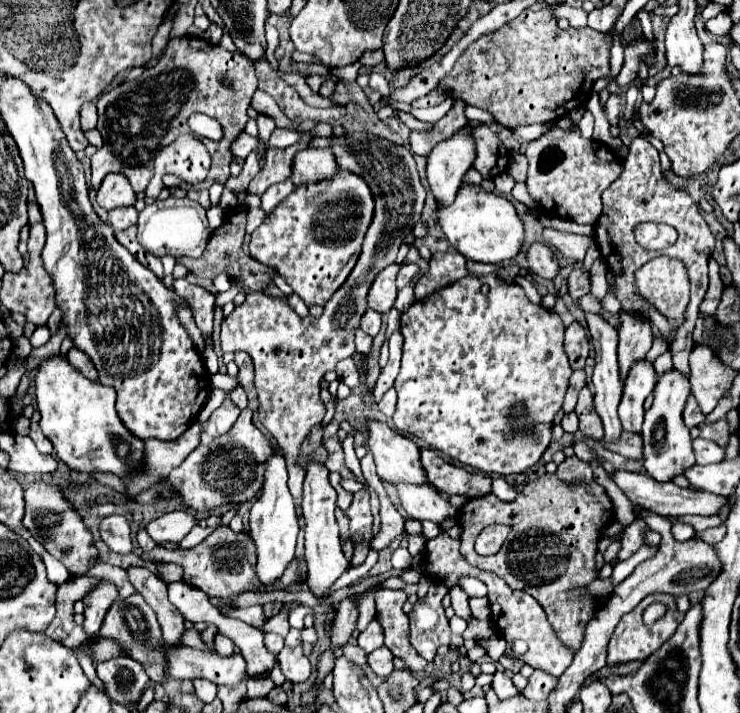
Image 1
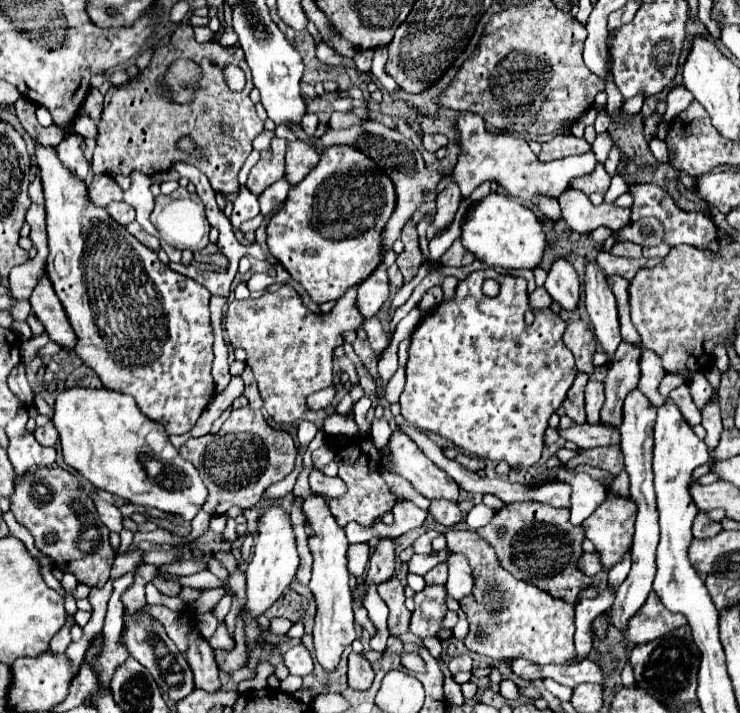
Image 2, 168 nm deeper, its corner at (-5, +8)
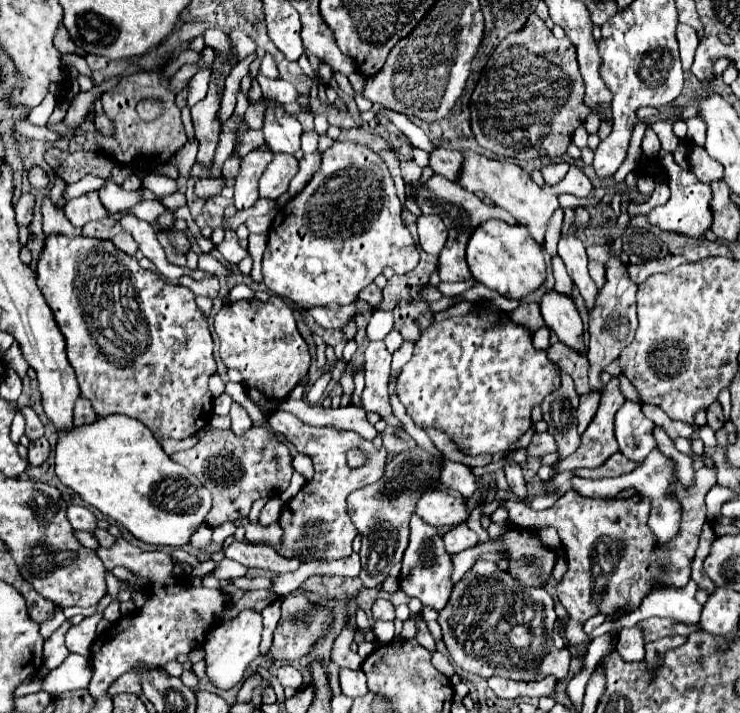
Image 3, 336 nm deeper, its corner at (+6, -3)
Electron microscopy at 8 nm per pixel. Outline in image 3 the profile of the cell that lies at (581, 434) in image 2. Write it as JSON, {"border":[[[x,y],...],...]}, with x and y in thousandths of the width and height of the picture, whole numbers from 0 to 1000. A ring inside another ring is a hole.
{"border":[[[722,607],[714,627],[714,641],[735,641],[738,635],[749,635],[751,633],[751,621],[749,616],[743,613],[743,607]]]}

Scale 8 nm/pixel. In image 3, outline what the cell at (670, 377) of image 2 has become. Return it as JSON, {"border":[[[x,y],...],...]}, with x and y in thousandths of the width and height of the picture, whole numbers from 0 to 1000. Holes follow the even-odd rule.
{"border":[[[839,525],[838,527],[836,527],[838,546],[843,557],[851,562],[866,565],[865,558],[862,557],[862,548],[859,548],[859,544],[855,543],[854,537],[851,537],[850,533],[842,525]]]}

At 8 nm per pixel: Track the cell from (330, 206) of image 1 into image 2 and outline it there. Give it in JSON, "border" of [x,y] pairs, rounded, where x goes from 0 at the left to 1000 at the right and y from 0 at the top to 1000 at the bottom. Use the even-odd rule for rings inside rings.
{"border":[[[450,205],[436,213],[434,227],[423,236],[415,250],[391,266],[382,292],[366,303],[361,314],[361,342],[366,356],[382,370],[382,376],[401,393],[426,426],[455,421],[464,410],[493,393],[515,367],[512,325],[526,309],[534,292],[534,264],[528,252],[499,224],[491,213],[474,205]]]}

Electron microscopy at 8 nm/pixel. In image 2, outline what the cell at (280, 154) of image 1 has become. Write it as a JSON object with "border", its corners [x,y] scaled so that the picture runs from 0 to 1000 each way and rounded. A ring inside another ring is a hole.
{"border":[[[369,194],[366,210],[369,222],[366,224],[350,224],[334,252],[334,264],[342,272],[353,272],[361,261],[366,261],[372,252],[380,252],[385,247],[385,208],[388,208],[385,194]]]}

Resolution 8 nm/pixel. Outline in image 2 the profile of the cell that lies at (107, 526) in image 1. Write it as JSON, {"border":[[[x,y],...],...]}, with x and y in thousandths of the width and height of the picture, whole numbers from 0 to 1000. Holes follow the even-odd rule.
{"border":[[[131,704],[131,718],[136,724],[136,732],[150,743],[150,746],[164,746],[166,743],[166,721],[155,707],[147,704]]]}

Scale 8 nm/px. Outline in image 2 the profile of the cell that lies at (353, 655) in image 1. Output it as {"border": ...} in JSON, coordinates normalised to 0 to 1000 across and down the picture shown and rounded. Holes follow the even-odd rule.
{"border":[[[423,690],[412,698],[409,718],[418,729],[418,741],[423,752],[418,755],[418,769],[423,777],[423,808],[418,825],[428,844],[426,861],[426,881],[423,881],[423,903],[426,903],[426,923],[442,940],[450,940],[457,933],[464,909],[480,898],[480,878],[477,878],[477,839],[472,822],[472,799],[469,799],[469,769],[472,760],[466,755],[466,743],[450,729],[442,701],[436,693]]]}

